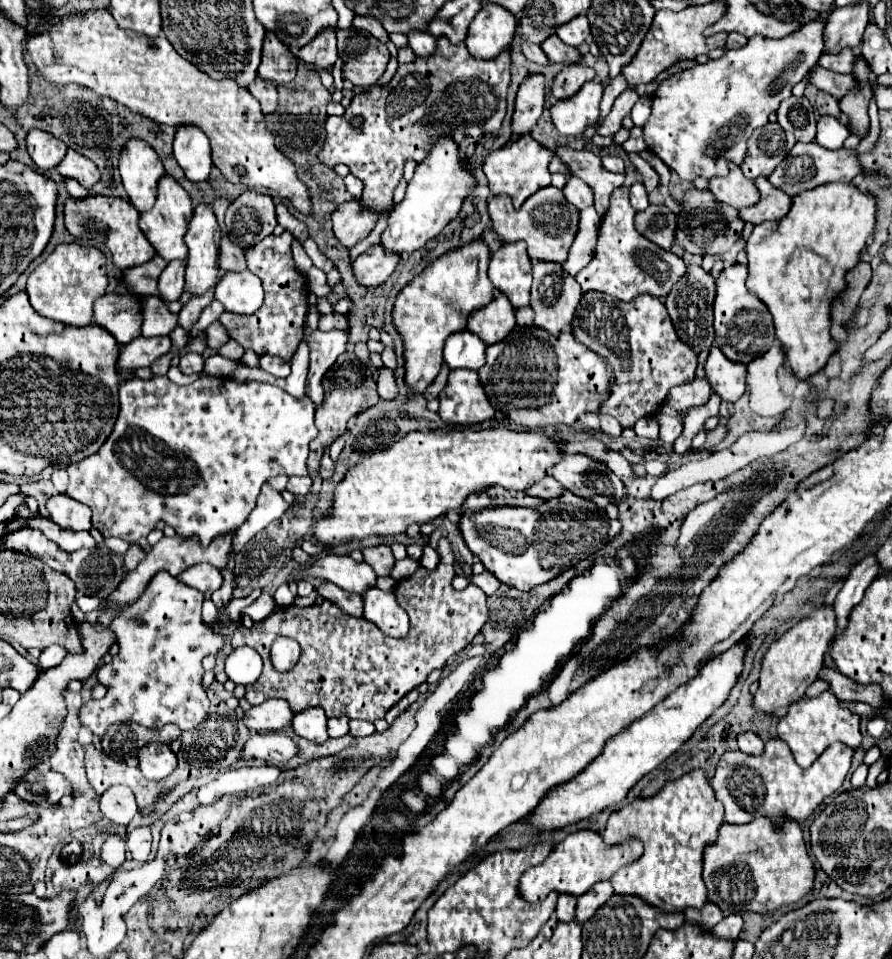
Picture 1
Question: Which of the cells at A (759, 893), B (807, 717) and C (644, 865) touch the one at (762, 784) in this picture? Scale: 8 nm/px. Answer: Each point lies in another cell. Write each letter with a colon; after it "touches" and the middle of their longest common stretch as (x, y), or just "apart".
A: touches (766, 816)
B: touches (818, 757)
C: touches (718, 799)

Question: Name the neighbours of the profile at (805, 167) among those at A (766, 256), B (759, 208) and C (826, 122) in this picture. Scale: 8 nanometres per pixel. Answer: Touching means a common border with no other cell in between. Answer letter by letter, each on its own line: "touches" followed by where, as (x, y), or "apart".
A: touches (822, 184)
B: touches (778, 187)
C: touches (827, 148)

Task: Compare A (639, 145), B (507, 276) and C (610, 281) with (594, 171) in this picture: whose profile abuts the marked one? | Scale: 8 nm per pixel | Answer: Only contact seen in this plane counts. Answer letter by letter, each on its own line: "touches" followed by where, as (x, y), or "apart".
A: apart
B: apart
C: touches (609, 198)

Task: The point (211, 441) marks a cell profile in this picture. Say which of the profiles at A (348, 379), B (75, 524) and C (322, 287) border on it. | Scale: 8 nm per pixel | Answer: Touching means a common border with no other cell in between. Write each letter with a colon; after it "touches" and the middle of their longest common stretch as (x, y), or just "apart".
A: touches (311, 440)
B: touches (82, 504)
C: apart

